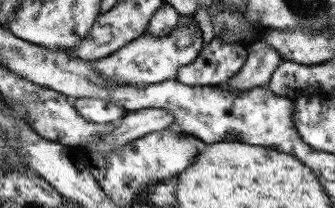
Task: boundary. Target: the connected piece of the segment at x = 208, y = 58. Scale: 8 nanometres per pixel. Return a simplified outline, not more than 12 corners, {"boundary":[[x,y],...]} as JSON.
{"boundary":[[214,38],[179,68],[186,86],[219,86],[243,69],[247,46]]}

